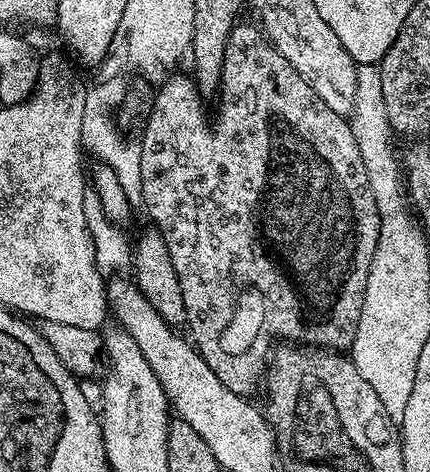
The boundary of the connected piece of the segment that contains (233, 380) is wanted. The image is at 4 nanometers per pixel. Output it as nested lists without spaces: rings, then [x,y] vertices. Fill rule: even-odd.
[[[251,25],[233,26],[232,35],[226,44],[218,91],[220,115],[214,119],[212,131],[216,136],[216,146],[212,146],[212,162],[184,162],[184,166],[180,166],[180,142],[164,142],[164,130],[142,130],[142,140],[138,142],[140,198],[148,209],[149,216],[156,221],[153,222],[155,229],[166,240],[166,248],[170,252],[170,260],[182,288],[184,318],[204,357],[201,358],[203,365],[208,366],[230,392],[243,396],[251,395],[251,390],[261,381],[262,374],[252,374],[252,366],[256,366],[256,362],[236,362],[236,358],[228,358],[228,354],[240,355],[240,350],[250,350],[267,355],[270,346],[264,342],[271,338],[280,338],[276,340],[287,340],[292,344],[326,346],[341,352],[351,347],[360,329],[366,280],[370,276],[370,264],[374,260],[374,248],[380,235],[380,217],[374,204],[374,192],[370,192],[370,180],[366,176],[366,167],[362,165],[362,152],[358,152],[358,140],[354,140],[349,119],[331,110],[322,96],[310,88],[308,79],[292,67],[286,56],[278,53],[259,25]]]

